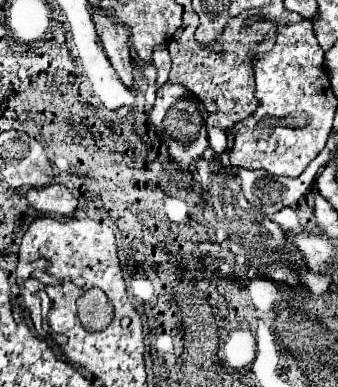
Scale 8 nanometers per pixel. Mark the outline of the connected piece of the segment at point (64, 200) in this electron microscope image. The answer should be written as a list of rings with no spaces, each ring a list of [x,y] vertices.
[[[50,184],[44,188],[28,190],[28,204],[38,210],[42,216],[70,216],[74,214],[78,200],[76,196],[62,184]]]

